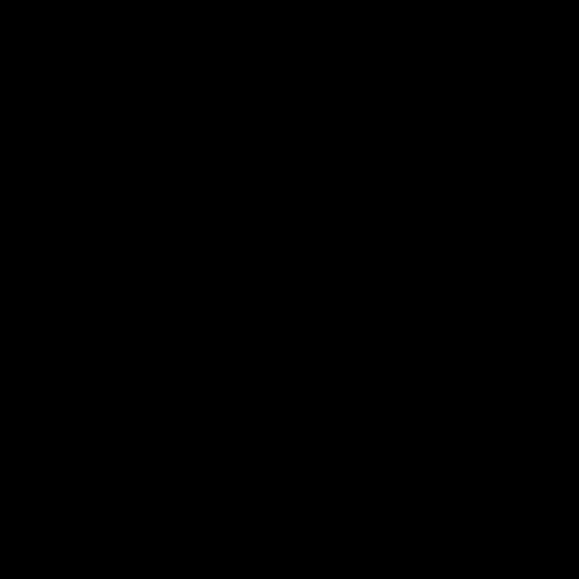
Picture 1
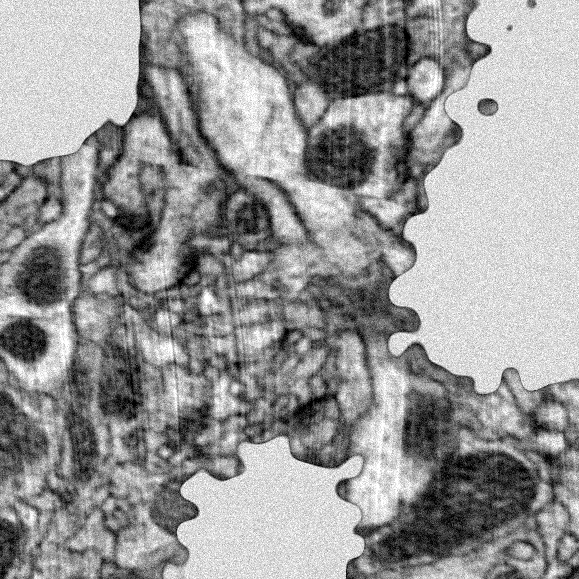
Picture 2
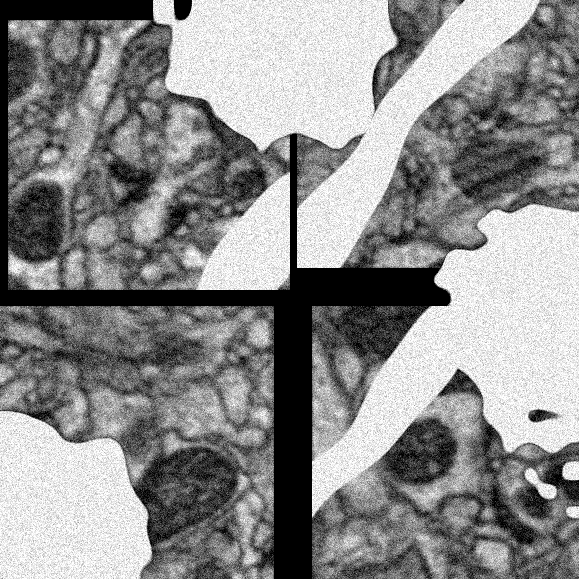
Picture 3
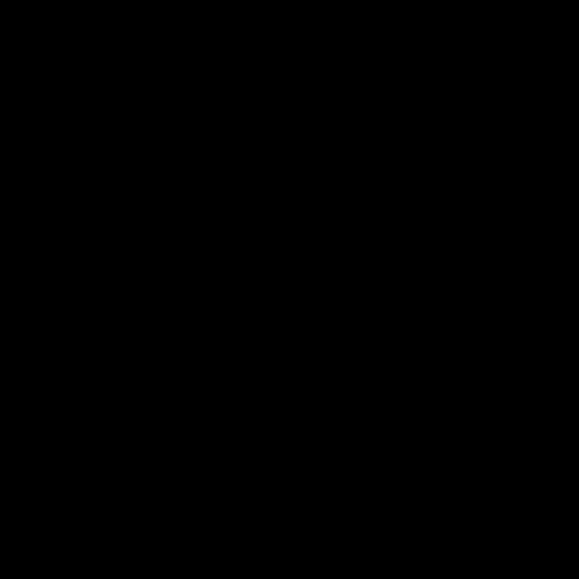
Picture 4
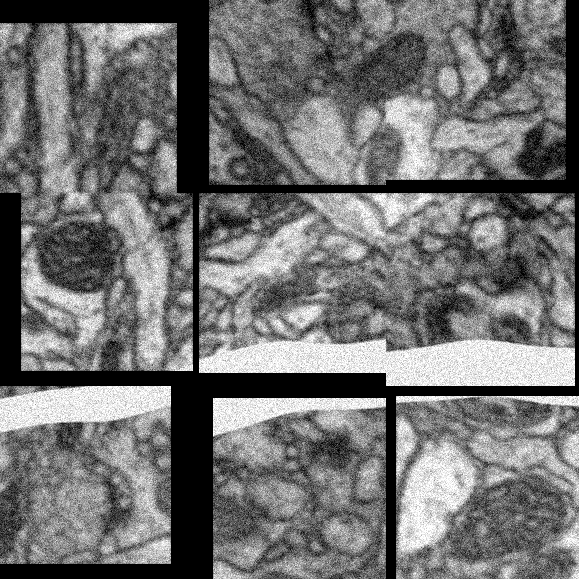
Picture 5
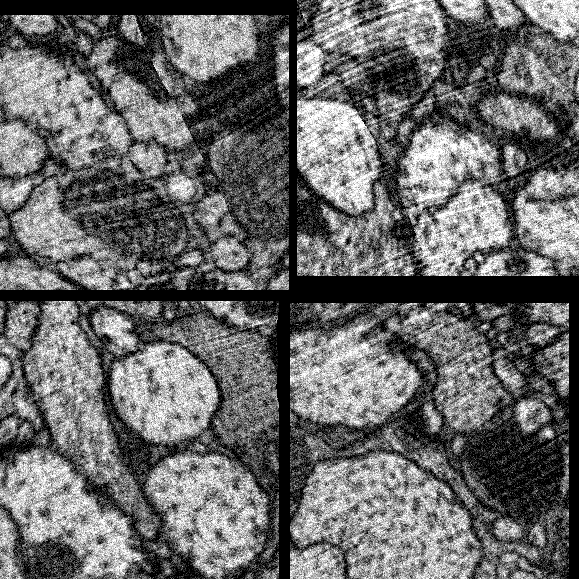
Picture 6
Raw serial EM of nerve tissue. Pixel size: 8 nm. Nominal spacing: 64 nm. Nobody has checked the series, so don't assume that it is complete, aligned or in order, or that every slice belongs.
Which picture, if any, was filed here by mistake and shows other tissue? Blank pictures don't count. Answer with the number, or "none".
6

